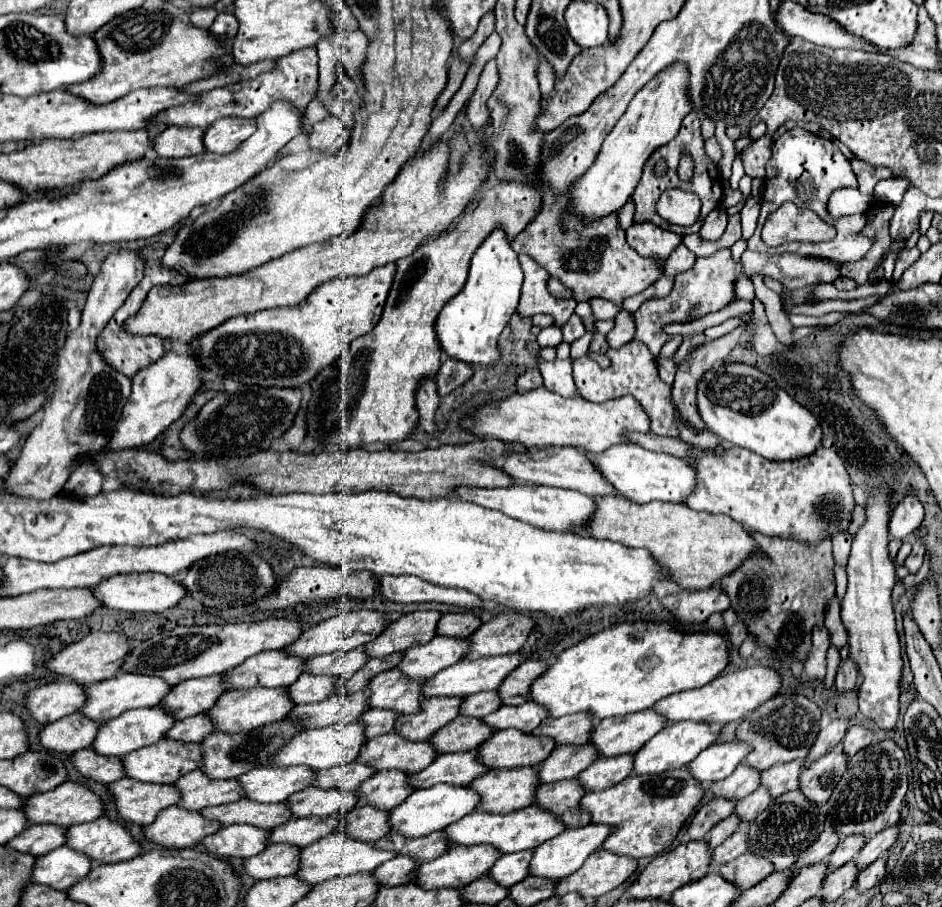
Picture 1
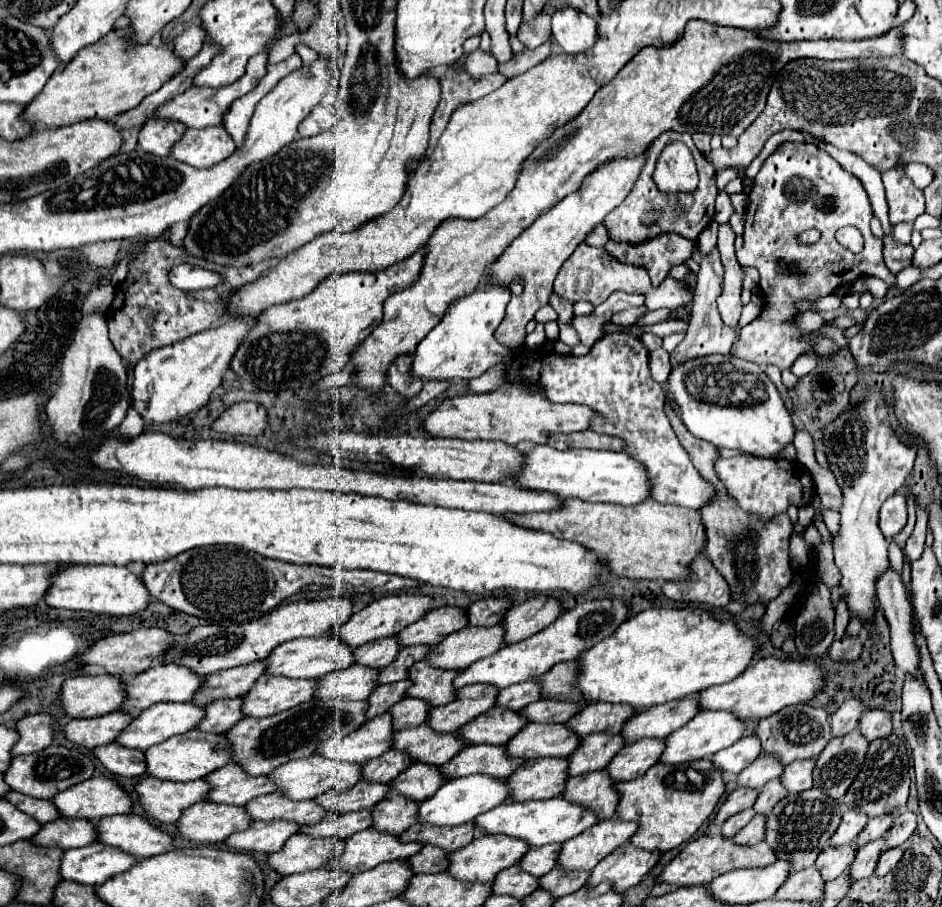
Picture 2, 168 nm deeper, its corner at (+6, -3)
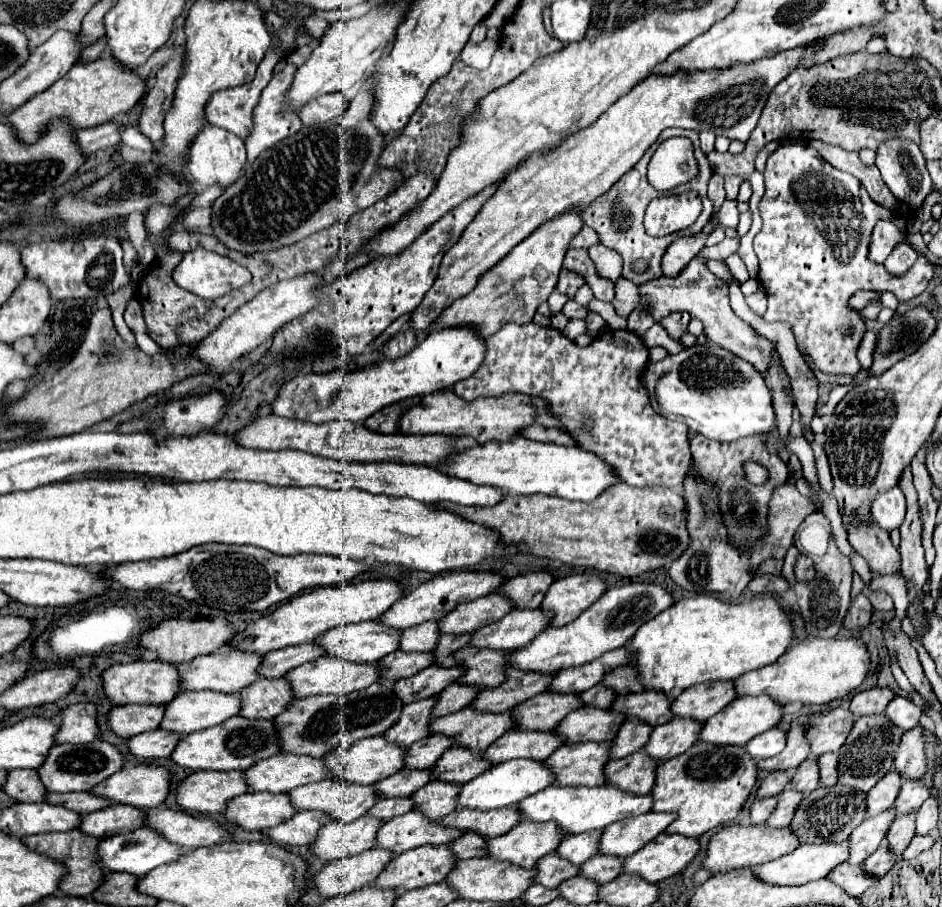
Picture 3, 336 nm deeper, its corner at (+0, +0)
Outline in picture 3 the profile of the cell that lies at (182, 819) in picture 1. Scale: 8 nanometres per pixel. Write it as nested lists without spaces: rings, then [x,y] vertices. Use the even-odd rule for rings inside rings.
[[[246,792],[226,804],[224,820],[242,830],[268,830],[288,820],[296,810],[286,794]]]

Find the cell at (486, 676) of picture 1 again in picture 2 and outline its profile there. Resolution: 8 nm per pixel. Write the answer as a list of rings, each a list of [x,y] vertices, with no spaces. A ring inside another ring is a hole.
[[[622,599],[584,601],[584,603],[576,605],[574,609],[566,611],[564,615],[560,615],[550,627],[542,629],[540,633],[536,633],[524,641],[504,645],[496,655],[472,663],[456,677],[454,685],[460,689],[460,687],[472,685],[472,683],[490,683],[490,685],[504,689],[514,683],[522,683],[526,679],[540,677],[540,675],[548,673],[556,663],[580,659],[580,655],[586,649],[590,649],[596,643],[610,637],[624,621],[628,621],[628,617],[630,617],[630,607]]]

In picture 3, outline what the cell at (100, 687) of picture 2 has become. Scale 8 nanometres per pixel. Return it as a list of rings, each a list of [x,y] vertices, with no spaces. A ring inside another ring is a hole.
[[[128,662],[114,664],[102,672],[102,690],[110,706],[124,704],[168,704],[178,692],[178,674],[172,664],[166,662]]]

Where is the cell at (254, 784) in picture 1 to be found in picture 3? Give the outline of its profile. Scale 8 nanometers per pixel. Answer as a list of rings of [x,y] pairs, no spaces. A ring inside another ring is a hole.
[[[374,736],[358,740],[356,744],[348,746],[348,750],[342,746],[334,748],[322,760],[328,766],[328,776],[336,776],[336,780],[350,780],[352,784],[374,784],[376,780],[388,778],[402,768],[404,748],[386,742],[382,736]]]

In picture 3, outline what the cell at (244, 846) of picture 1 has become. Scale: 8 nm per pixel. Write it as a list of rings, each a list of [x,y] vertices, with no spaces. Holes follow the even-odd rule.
[[[296,812],[290,820],[266,830],[266,836],[278,846],[306,846],[316,836],[318,828],[332,818],[324,812]]]

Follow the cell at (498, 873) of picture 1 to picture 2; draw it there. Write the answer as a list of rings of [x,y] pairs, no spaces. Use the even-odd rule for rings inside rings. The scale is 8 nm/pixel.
[[[554,843],[554,845],[542,845],[542,847],[532,847],[522,861],[518,863],[524,871],[530,871],[532,875],[546,875],[548,871],[552,871],[558,863],[558,855],[560,855],[562,843]]]

